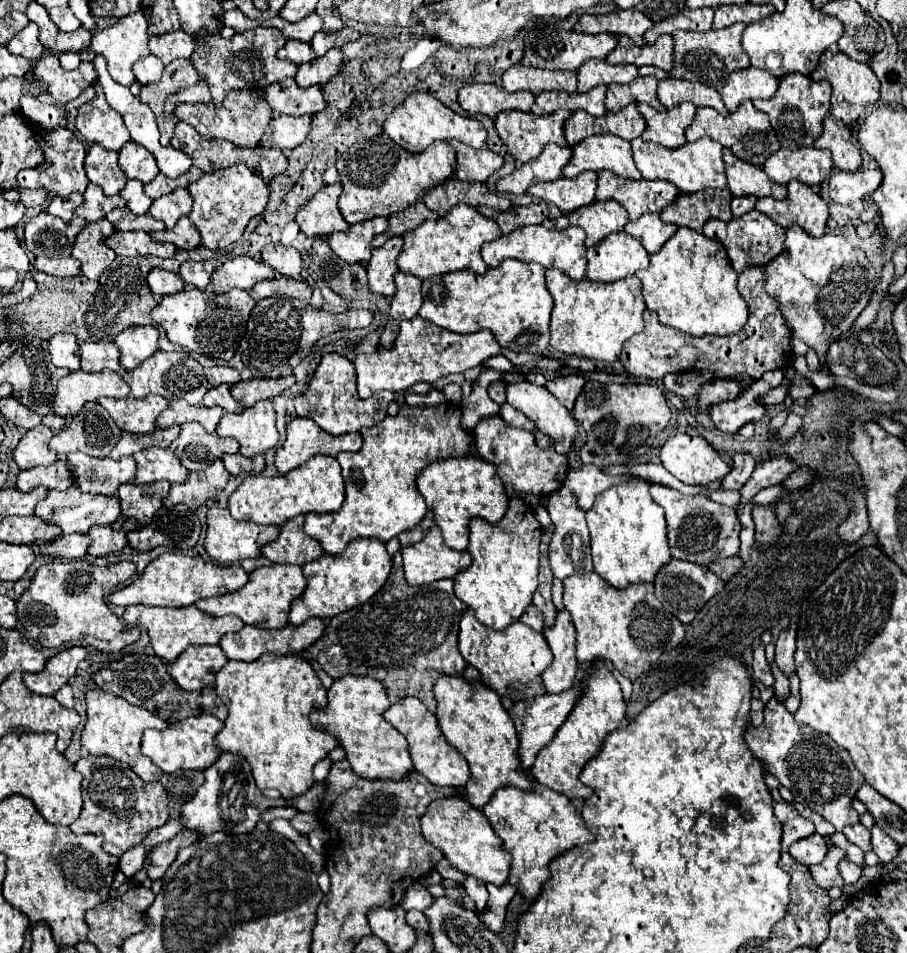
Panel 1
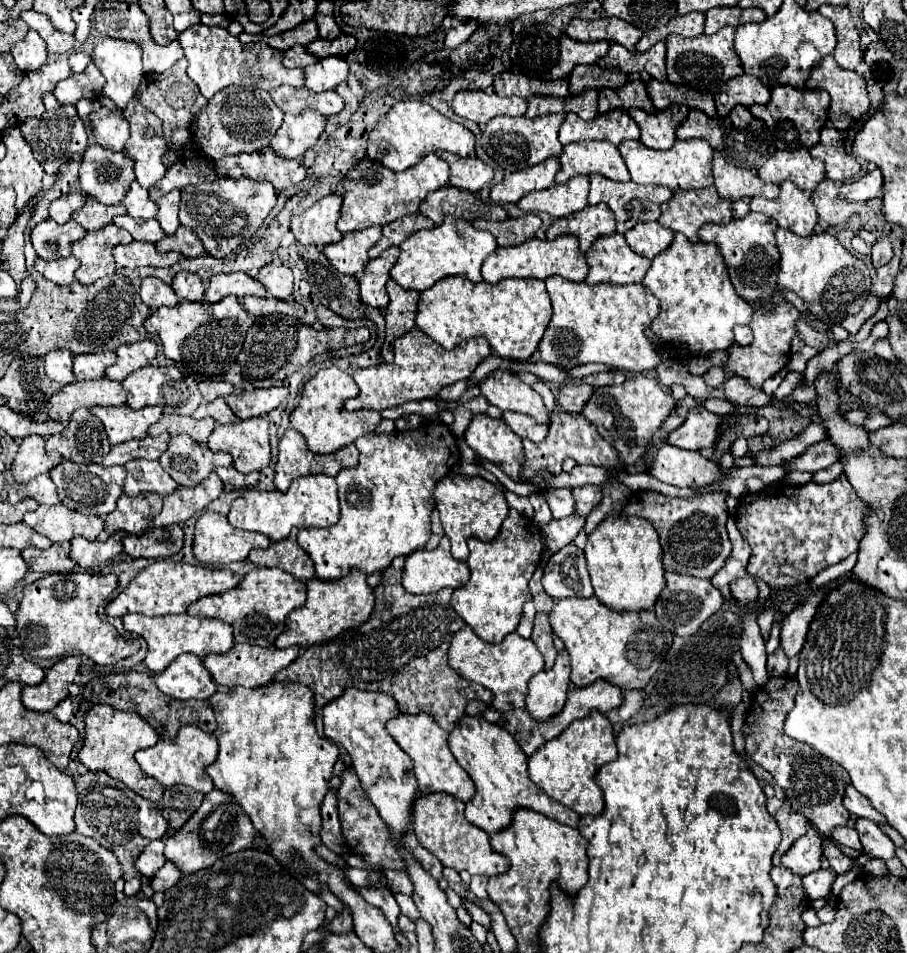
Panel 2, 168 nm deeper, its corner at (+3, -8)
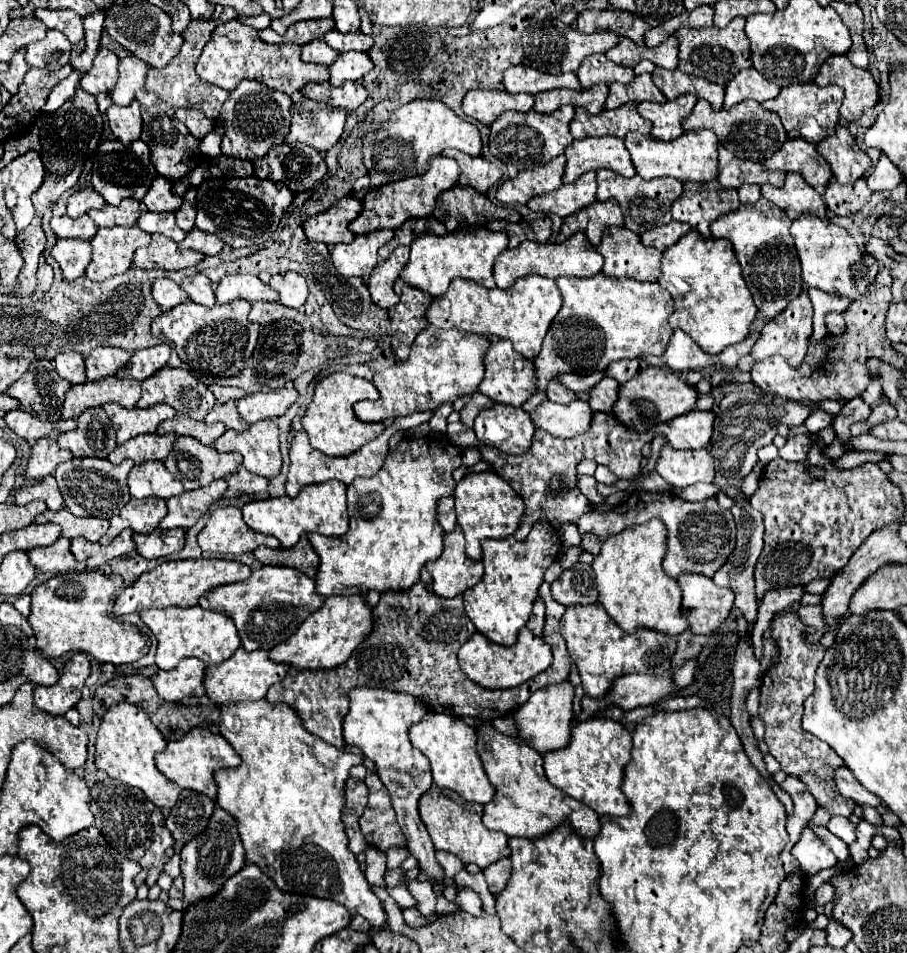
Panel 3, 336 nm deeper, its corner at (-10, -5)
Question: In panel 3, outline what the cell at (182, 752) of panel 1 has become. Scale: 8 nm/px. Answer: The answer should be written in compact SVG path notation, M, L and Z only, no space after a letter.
M191 729L181 741L171 741L165 751L155 755L157 769L171 781L175 781L181 789L191 789L197 793L205 793L209 799L217 797L217 785L213 781L213 773L217 769L233 769L241 765L241 757L231 749L223 735L215 735L209 729Z

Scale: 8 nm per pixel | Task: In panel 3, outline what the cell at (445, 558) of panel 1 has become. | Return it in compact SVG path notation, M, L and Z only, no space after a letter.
M457 525L451 533L445 533L443 541L445 541L443 555L441 555L437 561L429 561L425 567L427 567L427 571L431 573L431 579L433 579L433 581L431 581L431 587L433 587L433 591L435 591L439 597L451 599L451 597L457 597L457 595L461 595L463 591L475 587L475 585L481 581L481 577L483 577L483 563L467 559L467 555L465 555L465 539L463 539L463 533L461 533L459 525Z

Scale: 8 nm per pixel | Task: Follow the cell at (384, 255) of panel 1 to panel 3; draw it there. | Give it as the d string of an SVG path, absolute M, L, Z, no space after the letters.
M397 247L389 255L389 259L379 261L379 265L373 269L367 287L369 287L371 299L377 307L391 309L393 305L397 305L397 295L393 291L393 283L399 277L399 271L407 265L407 261L409 261L409 247Z

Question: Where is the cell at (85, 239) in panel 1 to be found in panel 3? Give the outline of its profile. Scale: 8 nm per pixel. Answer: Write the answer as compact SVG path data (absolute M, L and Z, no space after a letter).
M111 227L111 229L97 229L97 235L91 239L93 245L93 259L87 265L87 277L91 281L105 281L113 275L125 273L131 267L133 253L139 247L145 247L149 243L149 233L135 227Z

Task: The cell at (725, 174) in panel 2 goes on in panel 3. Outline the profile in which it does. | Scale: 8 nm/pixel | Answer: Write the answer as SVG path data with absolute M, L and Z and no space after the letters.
M719 145L719 183L725 189L737 189L743 183L767 183L767 169L765 161L755 163L747 159L739 159L733 153L729 153L723 145Z

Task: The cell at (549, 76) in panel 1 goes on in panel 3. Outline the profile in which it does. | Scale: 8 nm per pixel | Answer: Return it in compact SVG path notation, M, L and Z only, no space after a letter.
M525 65L509 67L503 73L503 85L509 93L529 93L529 95L549 91L549 89L561 89L561 87L581 91L581 85L579 85L575 73L549 75L549 73L541 73L533 67L525 67Z

